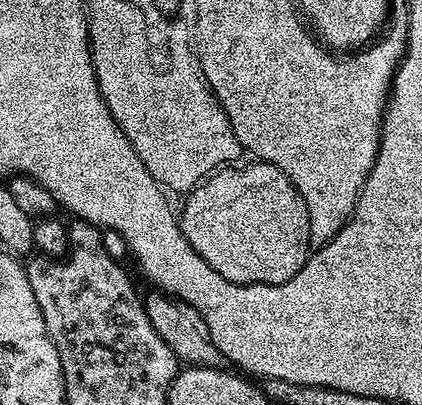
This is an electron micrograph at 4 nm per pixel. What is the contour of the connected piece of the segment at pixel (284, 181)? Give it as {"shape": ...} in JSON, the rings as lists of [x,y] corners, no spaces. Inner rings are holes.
{"shape":[[[276,165],[225,173],[200,182],[184,198],[179,226],[189,245],[219,275],[238,285],[283,285],[307,262],[311,253],[309,213],[295,185]]]}

